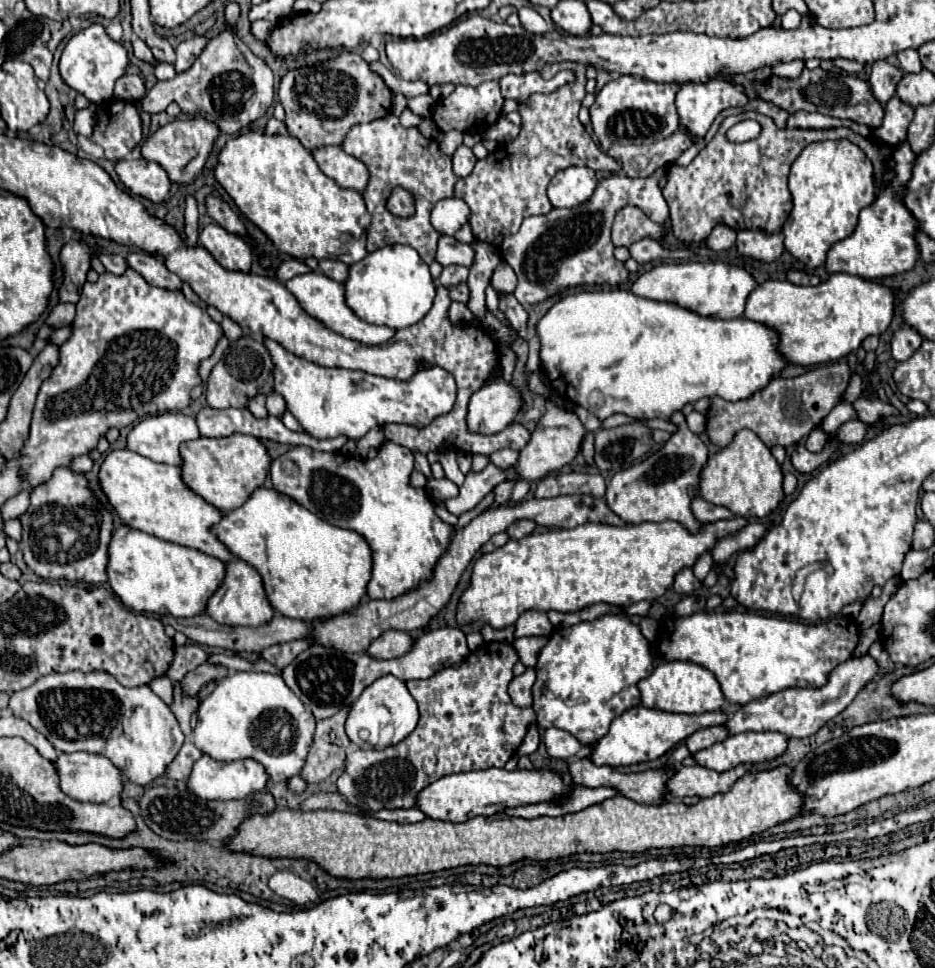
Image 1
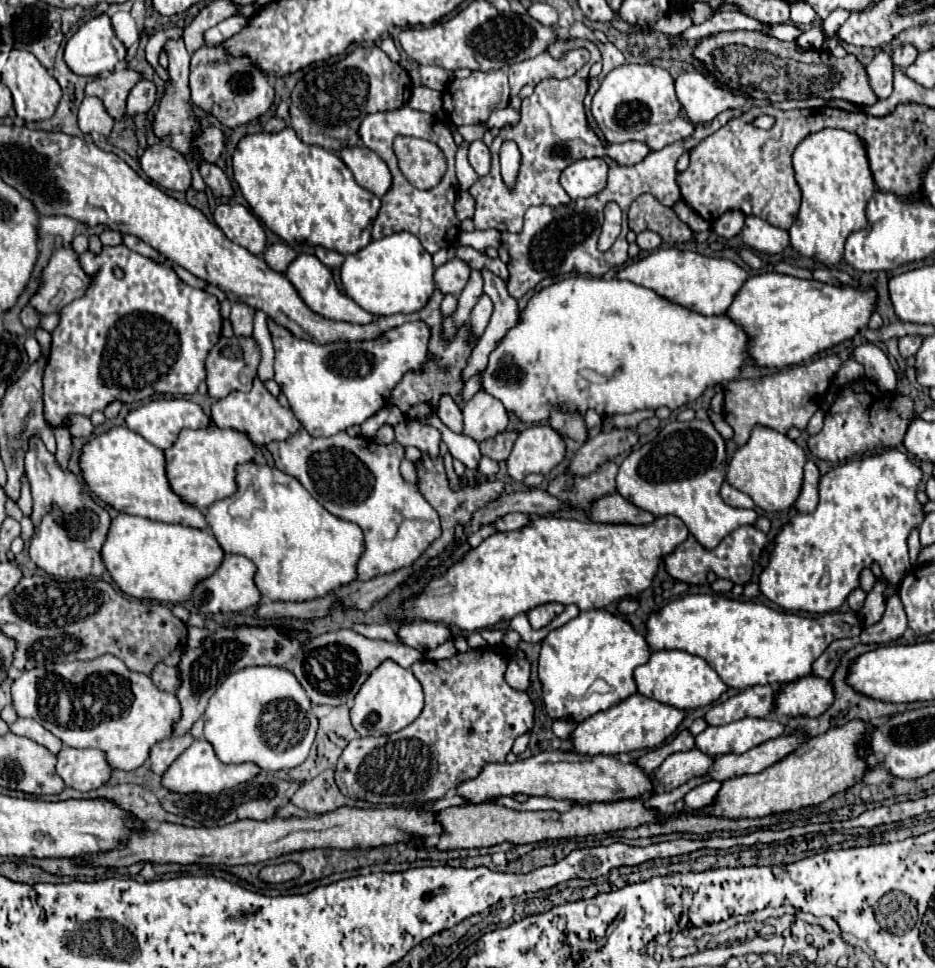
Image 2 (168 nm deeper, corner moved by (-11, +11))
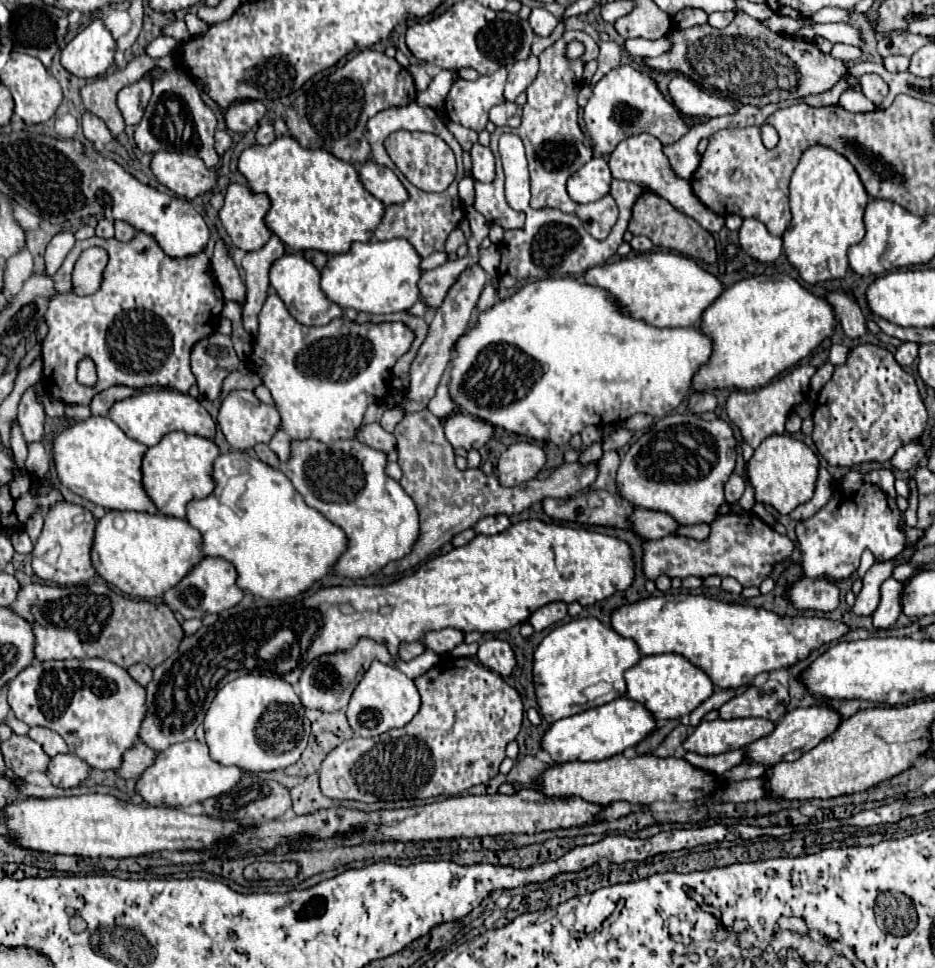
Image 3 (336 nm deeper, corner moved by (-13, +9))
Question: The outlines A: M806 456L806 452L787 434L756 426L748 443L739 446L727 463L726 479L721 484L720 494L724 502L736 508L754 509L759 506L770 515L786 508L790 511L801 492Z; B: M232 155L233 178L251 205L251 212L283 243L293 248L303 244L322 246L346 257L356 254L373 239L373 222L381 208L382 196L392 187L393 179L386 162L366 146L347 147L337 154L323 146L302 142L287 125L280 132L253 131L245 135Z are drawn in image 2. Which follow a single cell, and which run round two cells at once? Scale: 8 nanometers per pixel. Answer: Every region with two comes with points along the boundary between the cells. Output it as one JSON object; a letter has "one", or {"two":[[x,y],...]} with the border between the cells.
{"A":{"two":[[725,481],[743,491],[755,505]]},"B":{"two":[[338,154],[338,157],[351,172],[355,180],[380,199]]}}

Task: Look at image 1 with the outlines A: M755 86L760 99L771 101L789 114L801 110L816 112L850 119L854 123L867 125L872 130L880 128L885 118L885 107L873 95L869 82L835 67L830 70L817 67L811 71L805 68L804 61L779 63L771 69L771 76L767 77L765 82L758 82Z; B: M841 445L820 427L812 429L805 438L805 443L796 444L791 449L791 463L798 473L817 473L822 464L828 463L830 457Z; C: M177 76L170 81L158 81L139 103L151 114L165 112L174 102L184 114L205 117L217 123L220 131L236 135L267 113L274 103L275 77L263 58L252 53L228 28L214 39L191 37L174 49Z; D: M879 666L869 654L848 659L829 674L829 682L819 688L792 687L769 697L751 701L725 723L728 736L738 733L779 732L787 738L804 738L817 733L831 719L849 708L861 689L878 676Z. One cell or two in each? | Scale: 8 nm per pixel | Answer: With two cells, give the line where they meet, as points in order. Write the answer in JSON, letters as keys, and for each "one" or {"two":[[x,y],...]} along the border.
{"A":{"two":[[804,67],[800,75],[795,79],[781,79],[777,76],[767,83],[764,82]]},"B":{"two":[[831,437],[823,448],[816,452],[807,449],[804,445],[805,443]]},"C":{"two":[[208,41],[190,67],[177,74]]},"D":"one"}

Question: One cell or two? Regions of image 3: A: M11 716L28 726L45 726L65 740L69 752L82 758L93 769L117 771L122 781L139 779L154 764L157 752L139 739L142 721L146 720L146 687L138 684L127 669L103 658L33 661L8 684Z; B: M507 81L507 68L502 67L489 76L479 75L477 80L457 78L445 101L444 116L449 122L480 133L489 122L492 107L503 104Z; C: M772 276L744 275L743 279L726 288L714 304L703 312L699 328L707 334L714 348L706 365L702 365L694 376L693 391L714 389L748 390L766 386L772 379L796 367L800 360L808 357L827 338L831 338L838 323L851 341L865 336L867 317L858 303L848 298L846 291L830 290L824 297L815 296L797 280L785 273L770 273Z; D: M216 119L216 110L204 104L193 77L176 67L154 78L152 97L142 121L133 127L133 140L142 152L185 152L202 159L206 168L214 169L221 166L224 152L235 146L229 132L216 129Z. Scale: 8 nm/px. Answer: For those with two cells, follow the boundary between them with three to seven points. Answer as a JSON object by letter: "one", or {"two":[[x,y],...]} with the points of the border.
{"A":{"two":[[140,740],[122,755],[121,765],[117,770]]},"B":"one","C":{"two":[[824,296],[833,307],[839,322]]},"D":{"two":[[217,130],[214,133],[214,149],[222,158]]}}

